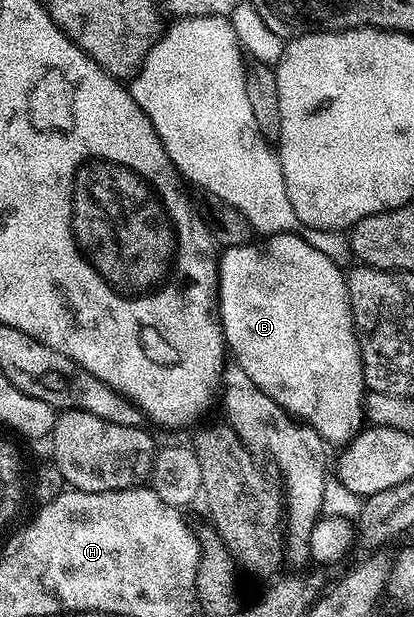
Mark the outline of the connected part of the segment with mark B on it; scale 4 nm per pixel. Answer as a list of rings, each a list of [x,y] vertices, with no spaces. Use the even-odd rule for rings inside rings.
[[[286,233],[284,235],[270,235],[262,238],[261,243],[250,241],[238,247],[227,247],[220,252],[217,264],[217,301],[219,304],[219,322],[221,332],[225,335],[225,345],[228,354],[235,362],[282,408],[296,415],[302,422],[308,423],[316,429],[330,445],[348,445],[357,436],[357,432],[363,427],[363,404],[365,401],[366,385],[363,377],[363,365],[361,364],[361,350],[357,344],[357,332],[353,329],[353,314],[349,304],[349,294],[345,284],[346,272],[331,261],[331,257],[323,257],[319,249],[307,245],[299,233]]]

